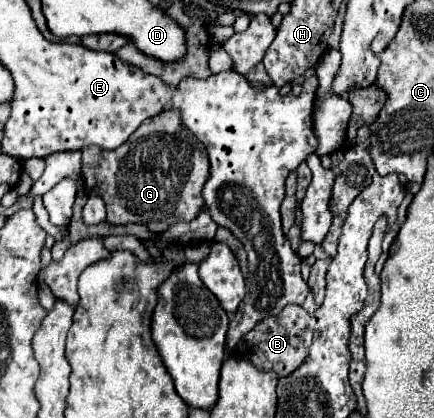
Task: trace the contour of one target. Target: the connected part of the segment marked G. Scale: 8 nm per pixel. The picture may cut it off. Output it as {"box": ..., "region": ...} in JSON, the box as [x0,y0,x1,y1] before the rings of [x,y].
{"box":[82,110,210,232],"region":[[[168,110],[144,120],[144,124],[116,150],[104,150],[100,146],[88,146],[82,150],[82,176],[86,192],[104,198],[108,210],[106,220],[110,224],[138,222],[148,226],[152,232],[164,232],[172,224],[190,222],[198,212],[202,212],[202,188],[210,178],[210,162],[204,144],[184,128],[180,110]]]}

